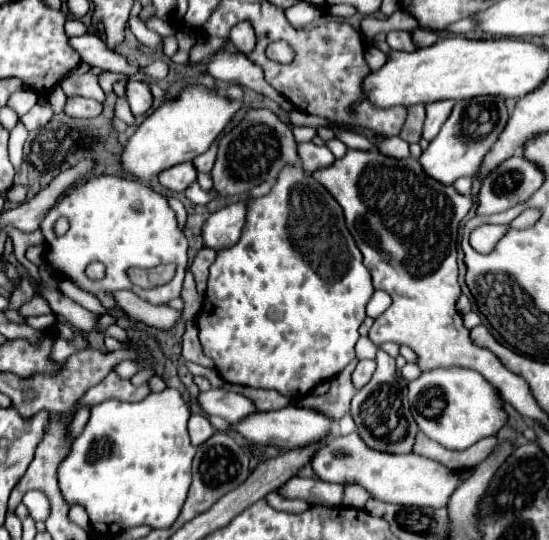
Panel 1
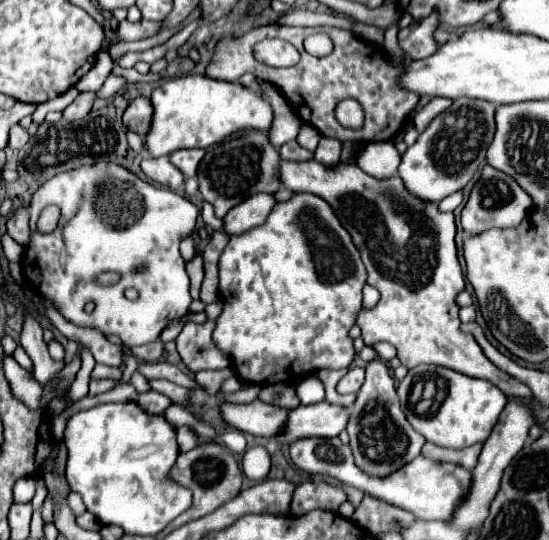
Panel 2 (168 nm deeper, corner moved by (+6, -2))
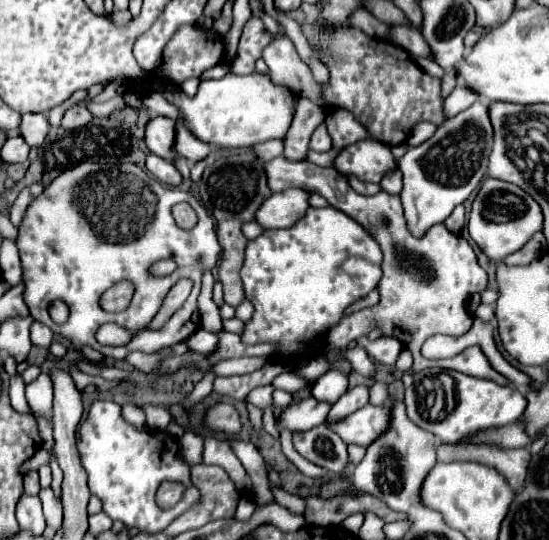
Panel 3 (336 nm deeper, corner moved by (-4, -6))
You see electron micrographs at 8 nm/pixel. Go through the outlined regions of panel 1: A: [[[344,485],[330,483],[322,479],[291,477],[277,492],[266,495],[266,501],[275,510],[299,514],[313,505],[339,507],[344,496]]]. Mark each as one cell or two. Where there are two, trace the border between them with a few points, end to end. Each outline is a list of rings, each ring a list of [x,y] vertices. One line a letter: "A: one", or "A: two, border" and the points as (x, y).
A: two, border (275, 492), (284, 498), (300, 498), (310, 505)

